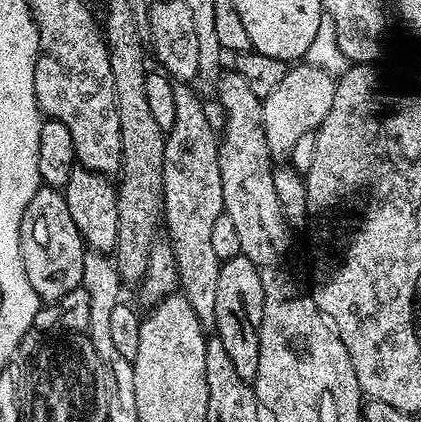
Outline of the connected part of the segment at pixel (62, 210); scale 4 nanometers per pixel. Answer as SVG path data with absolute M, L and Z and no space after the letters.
M41 186L23 213L21 252L27 281L31 281L31 289L35 289L42 304L57 303L71 293L71 289L81 286L86 250L85 241L79 229L75 229L75 220L67 209L64 194L58 188Z

